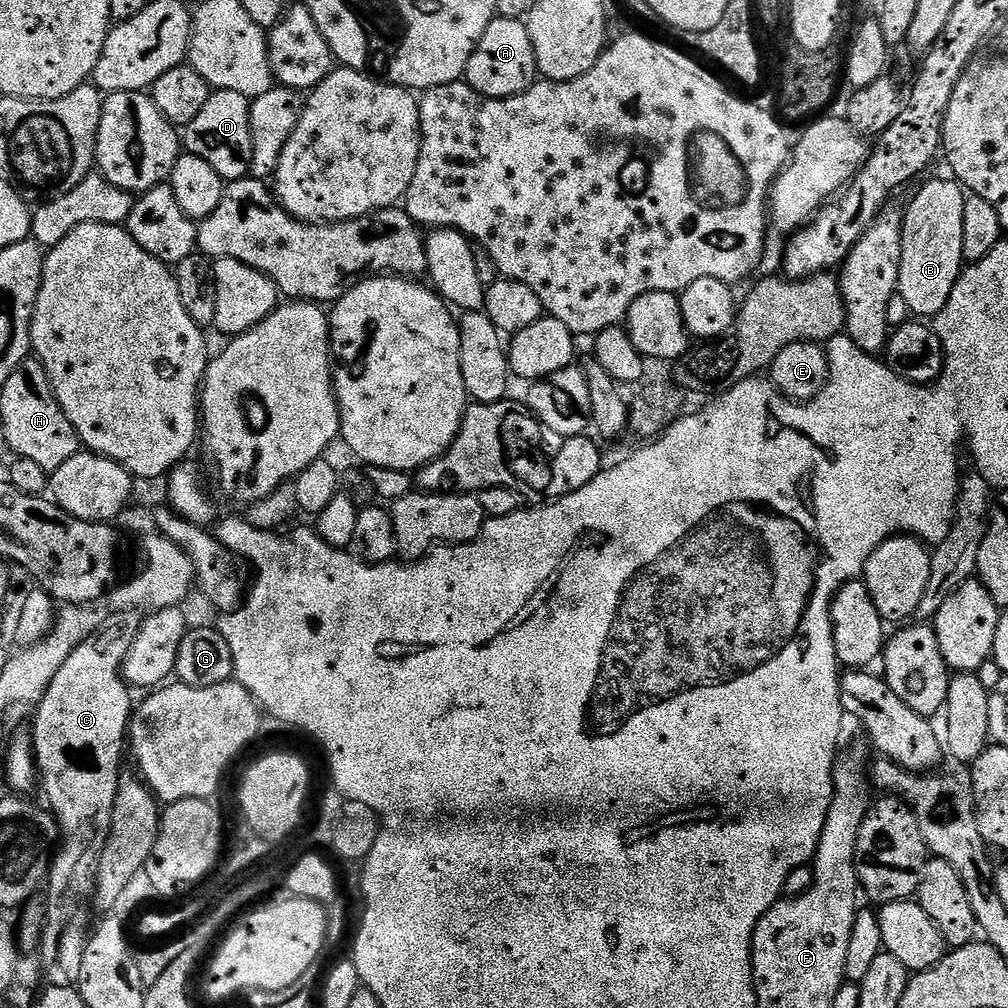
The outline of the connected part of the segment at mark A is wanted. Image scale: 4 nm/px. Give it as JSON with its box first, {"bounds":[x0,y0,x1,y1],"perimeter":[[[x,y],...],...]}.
{"bounds":[466,15,538,100],"perimeter":[[[497,15],[486,26],[486,34],[478,42],[468,63],[466,83],[482,96],[490,100],[505,100],[522,94],[537,83],[538,69],[534,46],[528,33],[528,25],[523,19],[511,20],[509,16]]]}

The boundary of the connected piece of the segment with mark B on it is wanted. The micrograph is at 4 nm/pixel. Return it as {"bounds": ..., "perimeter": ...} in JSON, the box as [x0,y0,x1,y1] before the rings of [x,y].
{"bounds":[898,179,968,318],"perimeter":[[[925,179],[902,222],[904,244],[898,295],[906,298],[908,311],[916,318],[937,316],[942,306],[946,306],[966,264],[962,242],[968,196],[955,179],[947,179]]]}

